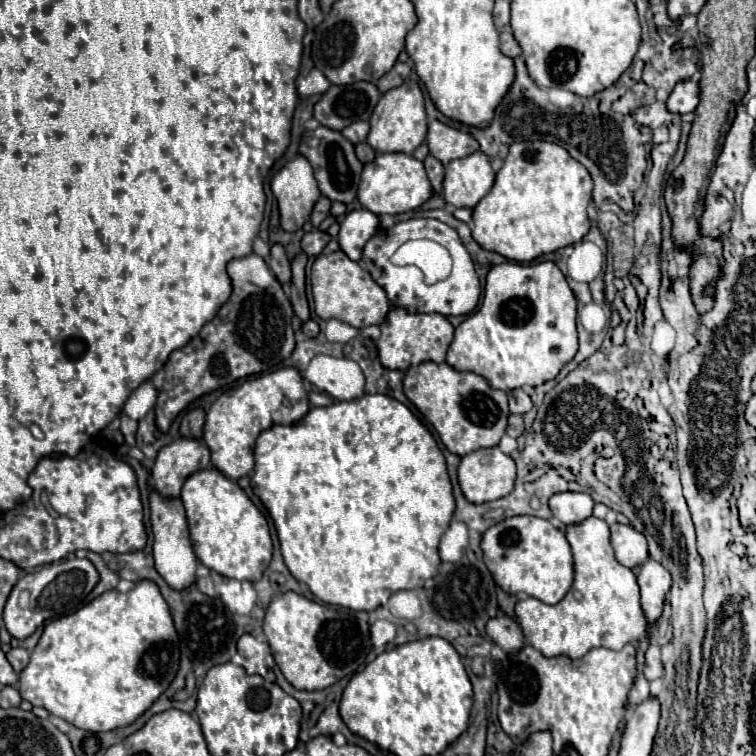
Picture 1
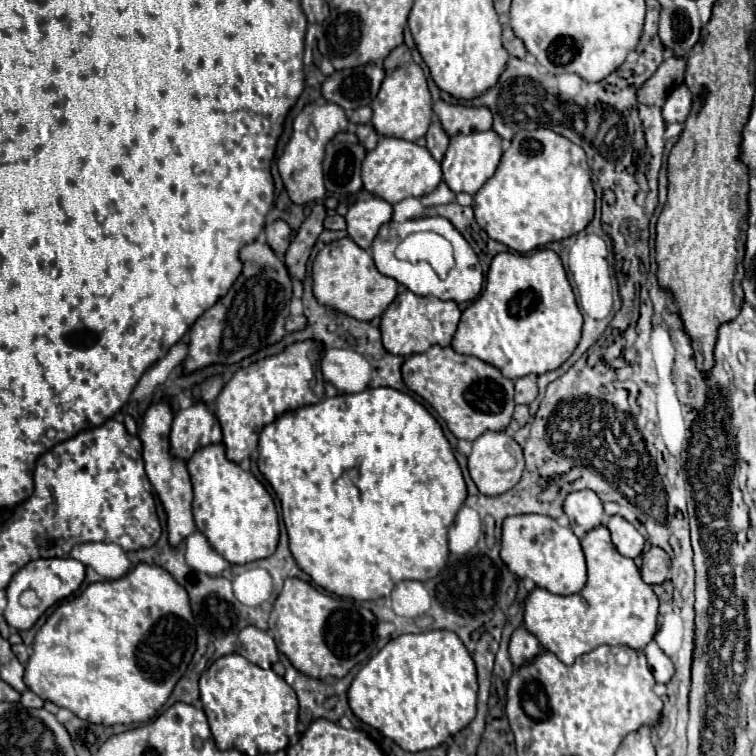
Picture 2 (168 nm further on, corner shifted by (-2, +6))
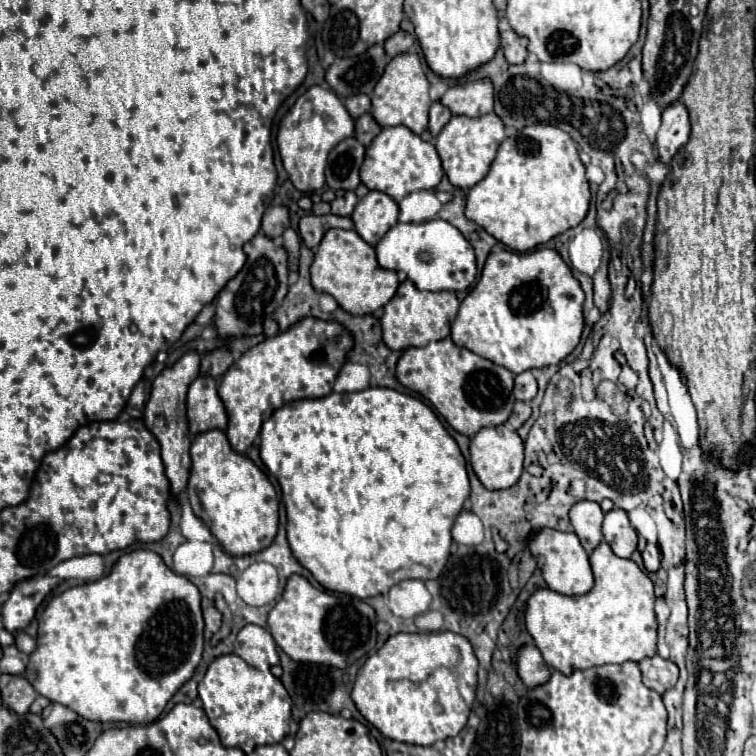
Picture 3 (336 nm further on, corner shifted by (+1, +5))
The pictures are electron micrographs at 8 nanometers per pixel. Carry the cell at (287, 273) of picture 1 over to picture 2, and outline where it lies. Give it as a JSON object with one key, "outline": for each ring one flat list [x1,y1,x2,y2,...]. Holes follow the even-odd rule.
{"outline":[[276,220,276,222,268,224,264,228,264,232,266,232,268,246,282,258,286,254,286,250,288,250,288,244,290,244,290,234,292,234,290,226,284,220]]}

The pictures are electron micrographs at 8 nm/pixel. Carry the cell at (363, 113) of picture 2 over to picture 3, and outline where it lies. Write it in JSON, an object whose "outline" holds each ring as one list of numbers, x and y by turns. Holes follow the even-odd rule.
{"outline":[[355,95,353,99,345,101,345,107,353,119,359,119,363,113,371,111,371,99,367,95]]}

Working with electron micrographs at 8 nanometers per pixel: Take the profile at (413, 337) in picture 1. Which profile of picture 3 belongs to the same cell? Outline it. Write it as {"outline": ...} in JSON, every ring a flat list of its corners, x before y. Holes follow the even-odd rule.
{"outline":[[405,281,399,285,393,299,383,307,383,317,381,317,383,341,389,349,403,351,409,347,425,347,431,341,445,339,451,333,451,323,457,317,457,309,459,301,455,293,419,291,411,281]]}

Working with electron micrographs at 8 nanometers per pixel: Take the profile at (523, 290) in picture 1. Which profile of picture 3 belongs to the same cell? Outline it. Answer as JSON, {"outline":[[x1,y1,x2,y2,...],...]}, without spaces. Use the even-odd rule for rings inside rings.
{"outline":[[495,249,485,261,483,273,475,289,463,299,459,313,451,325,451,339,457,347,465,347,479,357,503,365,511,373,541,369,561,363,581,341,583,333,583,291,561,255,553,249,537,249,529,253,515,253,509,249]]}

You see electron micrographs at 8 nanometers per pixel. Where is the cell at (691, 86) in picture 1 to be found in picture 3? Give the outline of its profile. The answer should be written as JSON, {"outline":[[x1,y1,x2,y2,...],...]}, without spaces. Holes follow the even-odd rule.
{"outline":[[681,101,669,103,663,109,663,121,657,131,657,155,663,161,671,161,679,147,683,147,689,139,689,113]]}

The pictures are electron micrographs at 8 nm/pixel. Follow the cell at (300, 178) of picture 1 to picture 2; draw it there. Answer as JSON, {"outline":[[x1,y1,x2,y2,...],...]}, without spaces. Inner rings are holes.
{"outline":[[310,102,302,108,302,112,294,118,294,130,292,138,288,140,282,156,278,158,278,170,284,180,284,186,288,190,288,196,296,204,310,204,316,200,322,200,326,196,324,188,324,172,322,172,322,160,326,144,338,134,350,128,350,122,346,118,346,112,340,110,340,106,332,102]]}

